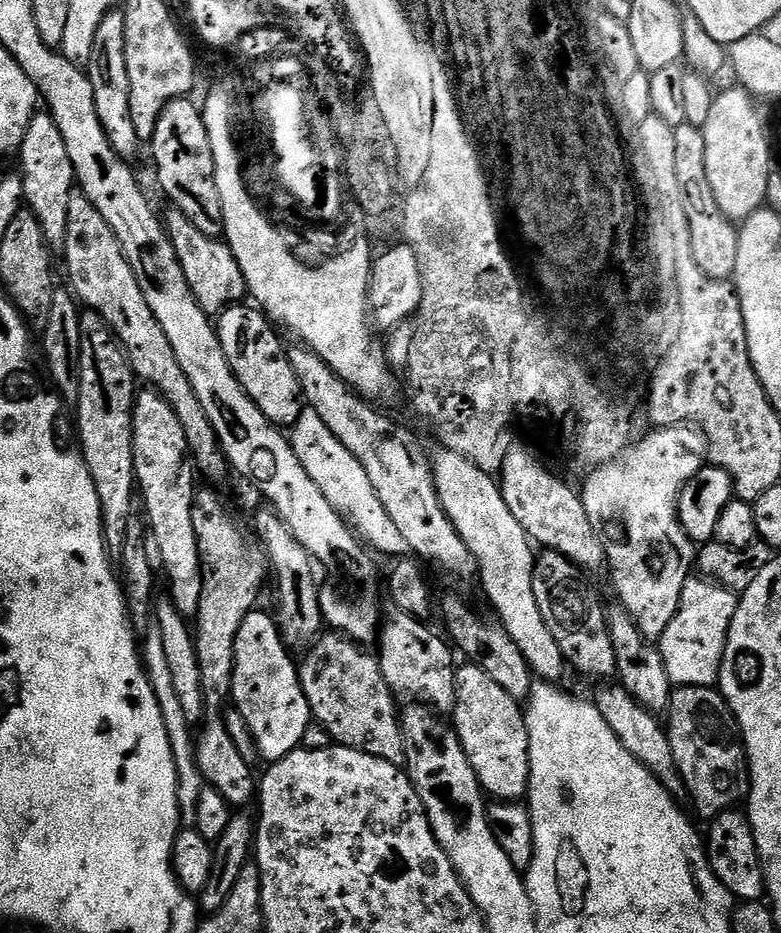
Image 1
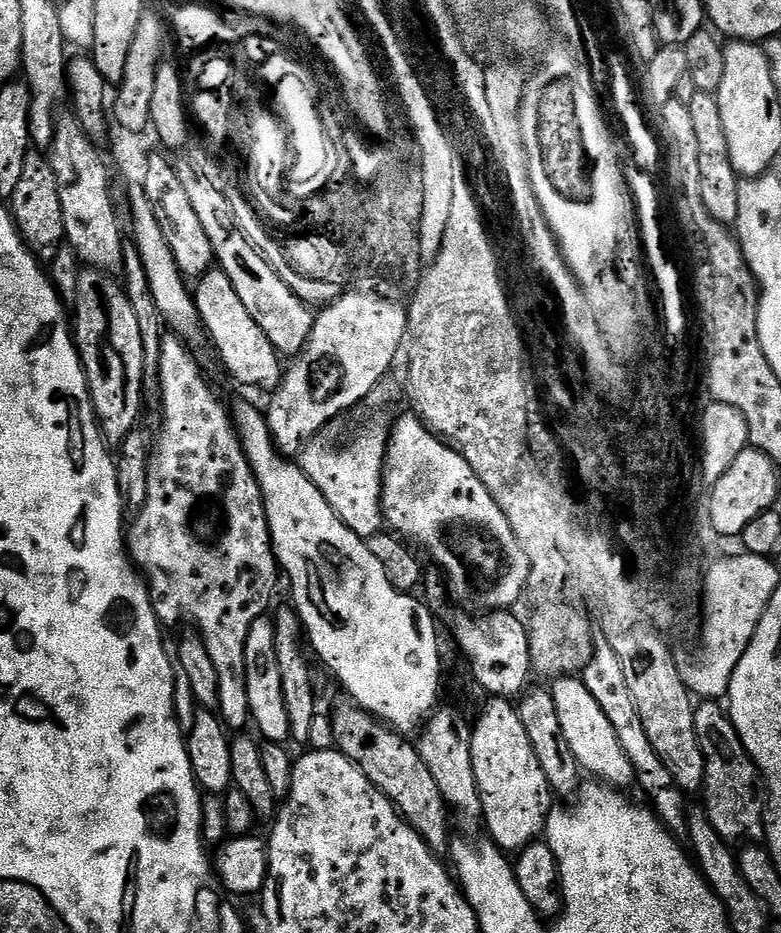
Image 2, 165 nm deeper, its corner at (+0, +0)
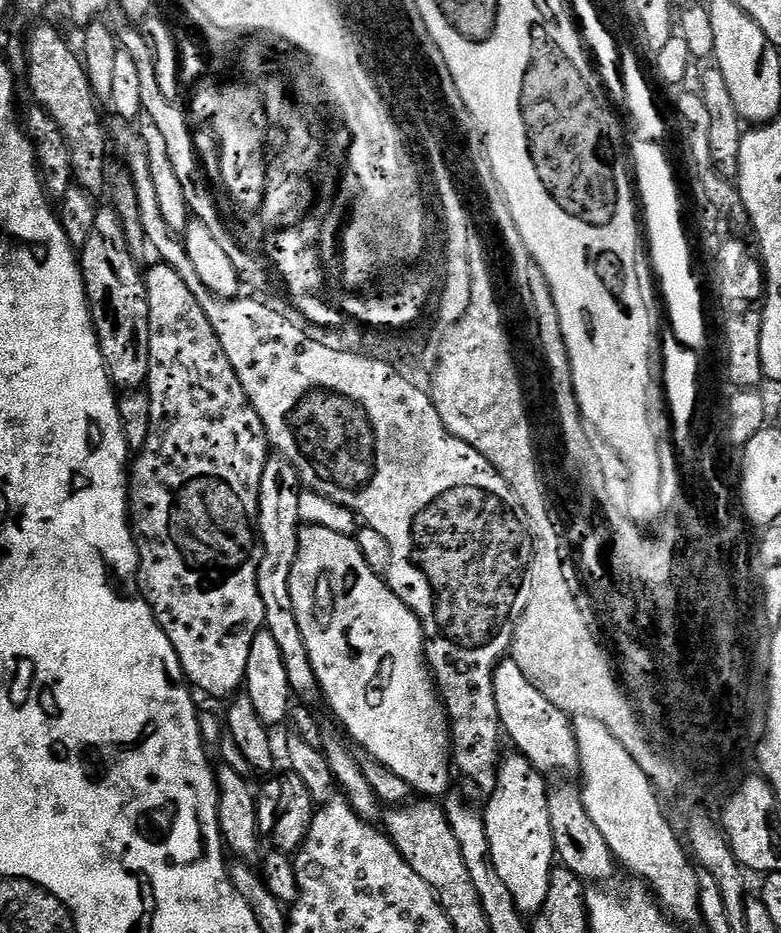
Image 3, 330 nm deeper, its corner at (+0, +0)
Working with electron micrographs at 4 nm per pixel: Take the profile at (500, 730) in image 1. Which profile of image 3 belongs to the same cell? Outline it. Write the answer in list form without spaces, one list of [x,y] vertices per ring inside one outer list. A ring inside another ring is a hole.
[[[505,755],[496,769],[496,788],[487,797],[488,805],[483,805],[482,808],[484,829],[486,838],[490,838],[490,854],[494,858],[494,867],[502,877],[502,882],[506,882],[506,890],[510,890],[520,912],[535,914],[546,902],[546,890],[550,890],[550,874],[557,859],[554,838],[550,830],[550,784],[544,781],[547,780],[545,773],[537,770],[525,756],[511,755]]]

